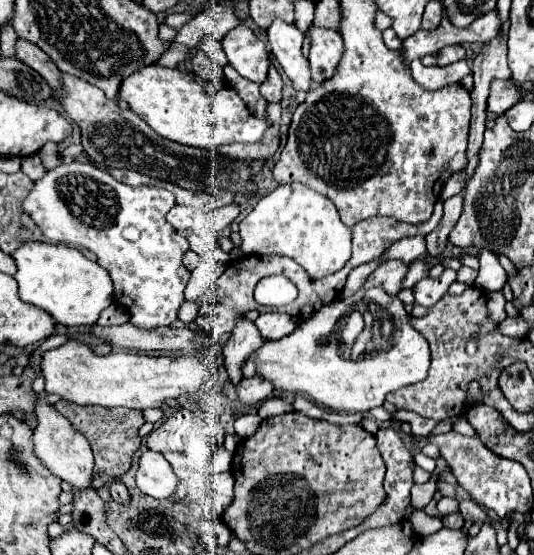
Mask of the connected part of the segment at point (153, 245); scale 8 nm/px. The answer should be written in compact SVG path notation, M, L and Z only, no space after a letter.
M71 162L71 164L61 164L61 166L57 166L55 170L45 172L45 176L39 178L39 180L33 184L33 190L27 194L27 198L23 200L23 206L21 206L21 208L23 208L25 214L29 214L29 218L33 218L33 222L41 228L41 232L45 234L47 240L57 242L57 244L59 244L59 242L61 242L61 244L69 244L69 246L75 246L75 248L87 248L87 250L95 252L97 258L99 258L99 260L97 260L99 266L103 266L103 268L111 274L111 280L113 280L113 284L115 284L115 302L121 304L121 306L127 310L129 322L131 322L133 326L147 330L147 328L157 328L157 326L171 326L171 324L177 320L179 306L185 302L183 290L185 290L191 275L191 272L187 270L187 268L183 266L183 262L181 262L183 256L185 256L185 252L189 250L189 242L187 242L185 236L181 236L177 230L173 230L173 226L169 226L169 222L165 220L165 214L167 214L173 206L175 206L175 196L173 196L169 190L165 190L165 188L157 188L157 186L139 186L139 188L133 188L133 186L127 186L127 184L123 184L123 182L117 182L111 174L99 170L99 168L91 166L91 164Z

